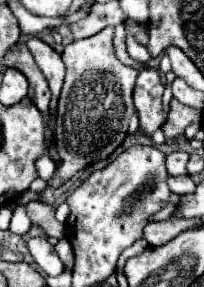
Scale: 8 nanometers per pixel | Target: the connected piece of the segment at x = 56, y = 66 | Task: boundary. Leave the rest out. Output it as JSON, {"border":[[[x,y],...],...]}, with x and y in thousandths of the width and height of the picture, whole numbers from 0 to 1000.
{"border":[[[147,129],[127,143],[176,226],[206,240],[216,268],[235,275],[235,296],[245,296],[245,317],[255,317],[255,352],[245,352],[245,436],[255,436],[255,401],[275,387],[275,366],[284,366],[284,338],[294,338],[294,310],[304,310],[304,282],[314,282],[314,213],[294,199],[294,185],[275,185],[245,157],[225,157],[216,143],[176,136],[176,129]]]}

